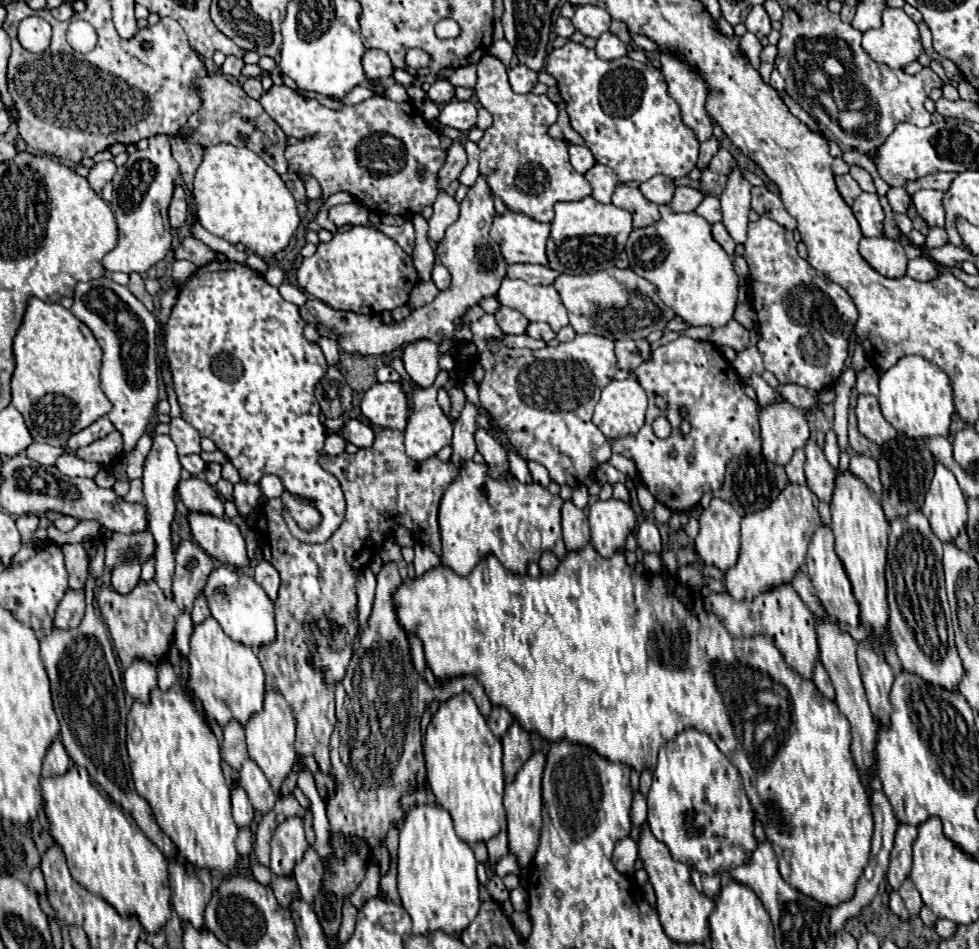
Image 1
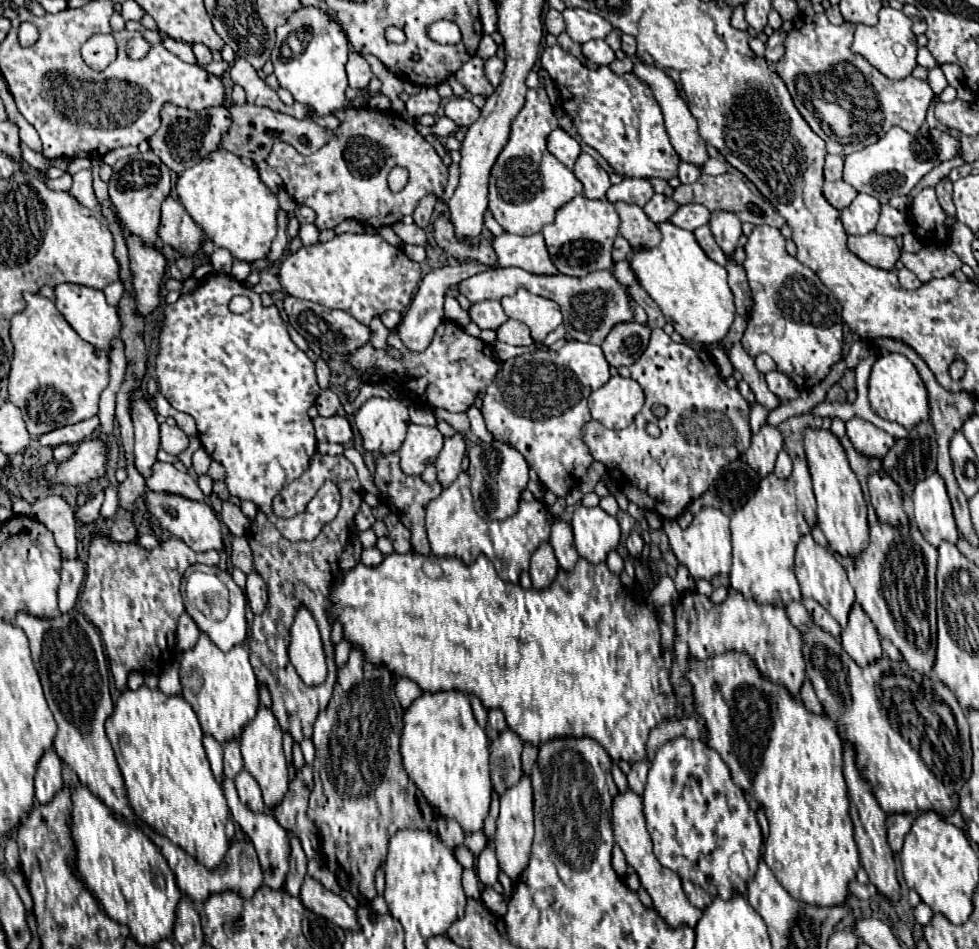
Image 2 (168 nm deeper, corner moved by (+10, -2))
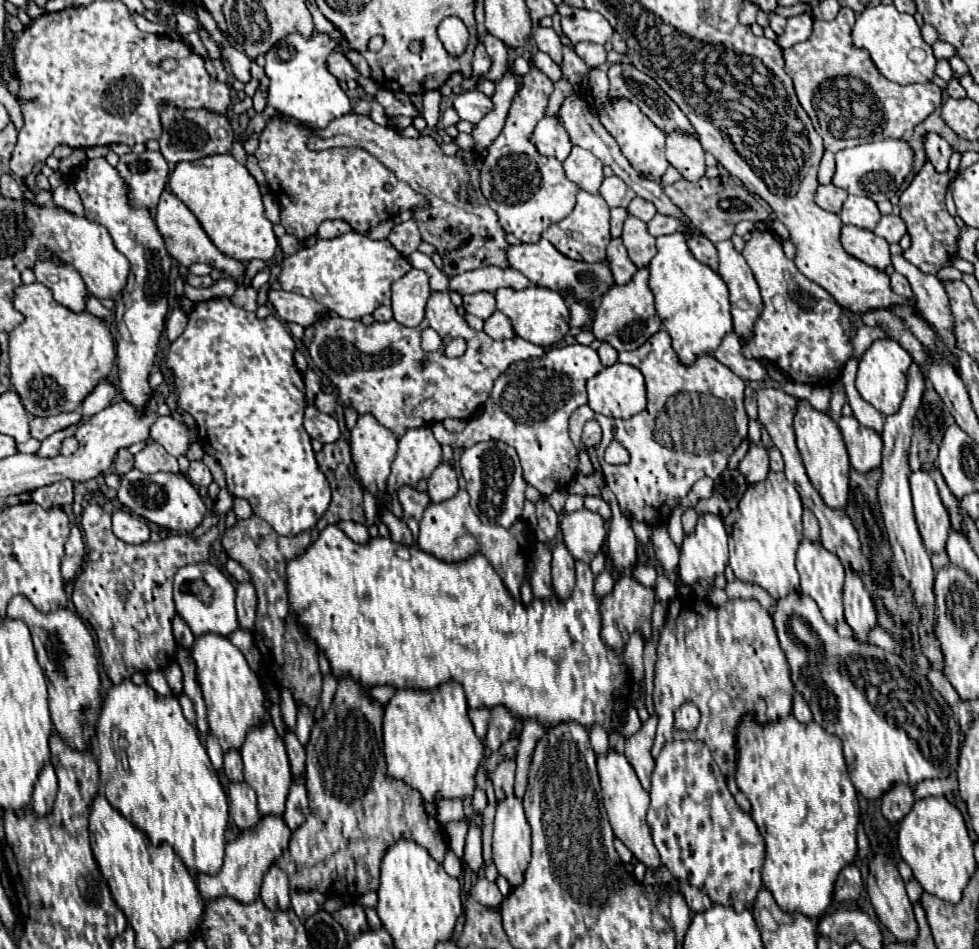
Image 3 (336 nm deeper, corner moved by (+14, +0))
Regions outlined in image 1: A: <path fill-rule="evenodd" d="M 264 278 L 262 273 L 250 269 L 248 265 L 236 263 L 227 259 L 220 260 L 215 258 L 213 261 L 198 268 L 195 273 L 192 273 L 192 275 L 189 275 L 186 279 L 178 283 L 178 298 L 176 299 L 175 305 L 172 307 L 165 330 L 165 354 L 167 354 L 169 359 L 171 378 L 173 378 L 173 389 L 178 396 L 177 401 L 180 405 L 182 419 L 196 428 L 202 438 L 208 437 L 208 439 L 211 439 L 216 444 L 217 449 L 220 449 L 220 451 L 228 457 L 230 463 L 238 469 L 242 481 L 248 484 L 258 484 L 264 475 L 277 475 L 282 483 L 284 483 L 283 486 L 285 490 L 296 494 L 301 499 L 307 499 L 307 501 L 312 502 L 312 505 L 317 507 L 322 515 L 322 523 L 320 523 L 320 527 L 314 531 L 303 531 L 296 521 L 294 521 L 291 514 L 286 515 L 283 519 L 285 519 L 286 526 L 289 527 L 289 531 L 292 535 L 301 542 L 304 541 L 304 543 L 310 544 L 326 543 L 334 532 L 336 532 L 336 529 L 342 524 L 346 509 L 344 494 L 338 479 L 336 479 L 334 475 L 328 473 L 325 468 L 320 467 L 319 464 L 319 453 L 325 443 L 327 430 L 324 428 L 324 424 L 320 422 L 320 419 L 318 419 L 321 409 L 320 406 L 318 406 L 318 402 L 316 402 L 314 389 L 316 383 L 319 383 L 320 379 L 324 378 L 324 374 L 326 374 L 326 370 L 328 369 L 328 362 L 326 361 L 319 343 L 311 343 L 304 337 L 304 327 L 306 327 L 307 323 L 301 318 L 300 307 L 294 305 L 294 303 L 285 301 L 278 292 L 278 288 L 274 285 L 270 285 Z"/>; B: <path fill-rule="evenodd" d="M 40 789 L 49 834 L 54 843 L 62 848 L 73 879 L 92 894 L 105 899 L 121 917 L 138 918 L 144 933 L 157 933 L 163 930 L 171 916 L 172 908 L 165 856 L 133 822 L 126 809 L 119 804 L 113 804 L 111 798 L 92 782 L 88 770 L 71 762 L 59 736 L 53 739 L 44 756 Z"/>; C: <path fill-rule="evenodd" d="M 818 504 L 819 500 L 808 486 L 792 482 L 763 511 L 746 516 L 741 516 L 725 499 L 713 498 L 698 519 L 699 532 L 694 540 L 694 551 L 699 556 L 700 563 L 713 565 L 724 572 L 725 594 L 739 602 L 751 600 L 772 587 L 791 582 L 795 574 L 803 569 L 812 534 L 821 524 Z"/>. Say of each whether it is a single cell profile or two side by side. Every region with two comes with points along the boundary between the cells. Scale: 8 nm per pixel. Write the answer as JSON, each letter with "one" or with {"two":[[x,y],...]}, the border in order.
{"A":"one","B":{"two":[[72,763],[61,774],[41,778]]},"C":{"two":[[743,516],[740,519],[740,547],[736,562],[724,572]]}}

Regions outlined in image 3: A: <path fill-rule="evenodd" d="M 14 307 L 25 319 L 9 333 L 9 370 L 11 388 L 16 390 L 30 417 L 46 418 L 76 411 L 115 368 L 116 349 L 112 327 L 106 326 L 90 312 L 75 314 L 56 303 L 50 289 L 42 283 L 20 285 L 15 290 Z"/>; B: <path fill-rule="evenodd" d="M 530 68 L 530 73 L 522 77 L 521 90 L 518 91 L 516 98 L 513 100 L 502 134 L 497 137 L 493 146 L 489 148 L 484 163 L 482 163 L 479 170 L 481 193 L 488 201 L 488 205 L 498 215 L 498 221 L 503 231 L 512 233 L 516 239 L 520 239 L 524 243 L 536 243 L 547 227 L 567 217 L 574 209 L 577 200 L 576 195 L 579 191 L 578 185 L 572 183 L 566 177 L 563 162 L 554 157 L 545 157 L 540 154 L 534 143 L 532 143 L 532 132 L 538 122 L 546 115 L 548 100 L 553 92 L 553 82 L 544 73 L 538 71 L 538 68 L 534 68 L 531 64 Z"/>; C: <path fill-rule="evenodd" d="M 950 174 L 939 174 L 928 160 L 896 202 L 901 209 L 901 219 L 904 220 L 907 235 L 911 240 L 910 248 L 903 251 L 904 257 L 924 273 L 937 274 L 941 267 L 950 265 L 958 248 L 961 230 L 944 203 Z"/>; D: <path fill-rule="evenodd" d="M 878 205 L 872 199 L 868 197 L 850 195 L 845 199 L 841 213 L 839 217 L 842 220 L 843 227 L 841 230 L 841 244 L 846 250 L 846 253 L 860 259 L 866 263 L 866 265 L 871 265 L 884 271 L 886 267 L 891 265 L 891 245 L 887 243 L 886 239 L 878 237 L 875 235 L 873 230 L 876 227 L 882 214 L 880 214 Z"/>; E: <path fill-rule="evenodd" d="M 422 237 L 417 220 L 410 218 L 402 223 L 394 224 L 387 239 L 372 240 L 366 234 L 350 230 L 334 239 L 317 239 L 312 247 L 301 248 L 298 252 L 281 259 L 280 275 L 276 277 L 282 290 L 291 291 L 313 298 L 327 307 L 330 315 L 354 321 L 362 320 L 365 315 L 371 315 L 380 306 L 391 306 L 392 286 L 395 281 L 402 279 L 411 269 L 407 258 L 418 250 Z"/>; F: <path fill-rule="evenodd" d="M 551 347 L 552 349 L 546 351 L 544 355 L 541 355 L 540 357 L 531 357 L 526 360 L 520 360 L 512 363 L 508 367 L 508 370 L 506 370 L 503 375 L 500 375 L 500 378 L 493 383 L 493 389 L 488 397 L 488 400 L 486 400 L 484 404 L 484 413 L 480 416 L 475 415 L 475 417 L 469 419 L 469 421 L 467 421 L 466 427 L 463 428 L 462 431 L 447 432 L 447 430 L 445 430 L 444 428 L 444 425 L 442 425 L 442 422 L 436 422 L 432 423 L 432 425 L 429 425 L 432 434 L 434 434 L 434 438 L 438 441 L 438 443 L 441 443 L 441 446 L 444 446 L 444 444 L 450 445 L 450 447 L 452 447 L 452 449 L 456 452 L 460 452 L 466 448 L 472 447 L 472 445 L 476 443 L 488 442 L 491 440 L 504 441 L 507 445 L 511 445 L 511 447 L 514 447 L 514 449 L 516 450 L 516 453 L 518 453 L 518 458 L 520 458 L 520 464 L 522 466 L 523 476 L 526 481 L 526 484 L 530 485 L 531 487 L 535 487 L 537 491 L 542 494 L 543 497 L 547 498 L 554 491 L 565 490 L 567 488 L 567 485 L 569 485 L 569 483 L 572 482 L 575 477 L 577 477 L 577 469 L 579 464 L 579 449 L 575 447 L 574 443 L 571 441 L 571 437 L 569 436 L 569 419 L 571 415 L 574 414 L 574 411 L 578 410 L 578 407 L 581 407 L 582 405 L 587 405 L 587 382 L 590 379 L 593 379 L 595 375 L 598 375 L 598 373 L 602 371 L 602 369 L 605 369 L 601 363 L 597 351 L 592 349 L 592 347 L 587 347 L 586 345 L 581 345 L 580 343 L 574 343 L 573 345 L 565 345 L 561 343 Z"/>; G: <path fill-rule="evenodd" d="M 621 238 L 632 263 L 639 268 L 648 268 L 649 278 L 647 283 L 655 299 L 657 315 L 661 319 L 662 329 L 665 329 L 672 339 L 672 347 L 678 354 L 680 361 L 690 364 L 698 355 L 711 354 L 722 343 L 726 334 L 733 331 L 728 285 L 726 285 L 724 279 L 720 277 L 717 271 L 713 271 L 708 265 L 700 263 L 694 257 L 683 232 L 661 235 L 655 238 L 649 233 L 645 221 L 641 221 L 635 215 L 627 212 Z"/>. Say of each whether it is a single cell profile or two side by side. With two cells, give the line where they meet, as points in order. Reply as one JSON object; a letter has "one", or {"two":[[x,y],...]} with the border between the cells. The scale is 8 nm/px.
{"A":"one","B":"one","C":"one","D":{"two":[[843,225],[853,225],[872,231]]},"E":{"two":[[387,238],[396,249],[406,258]]},"F":"one","G":{"two":[[656,238],[656,252],[647,266]]}}

